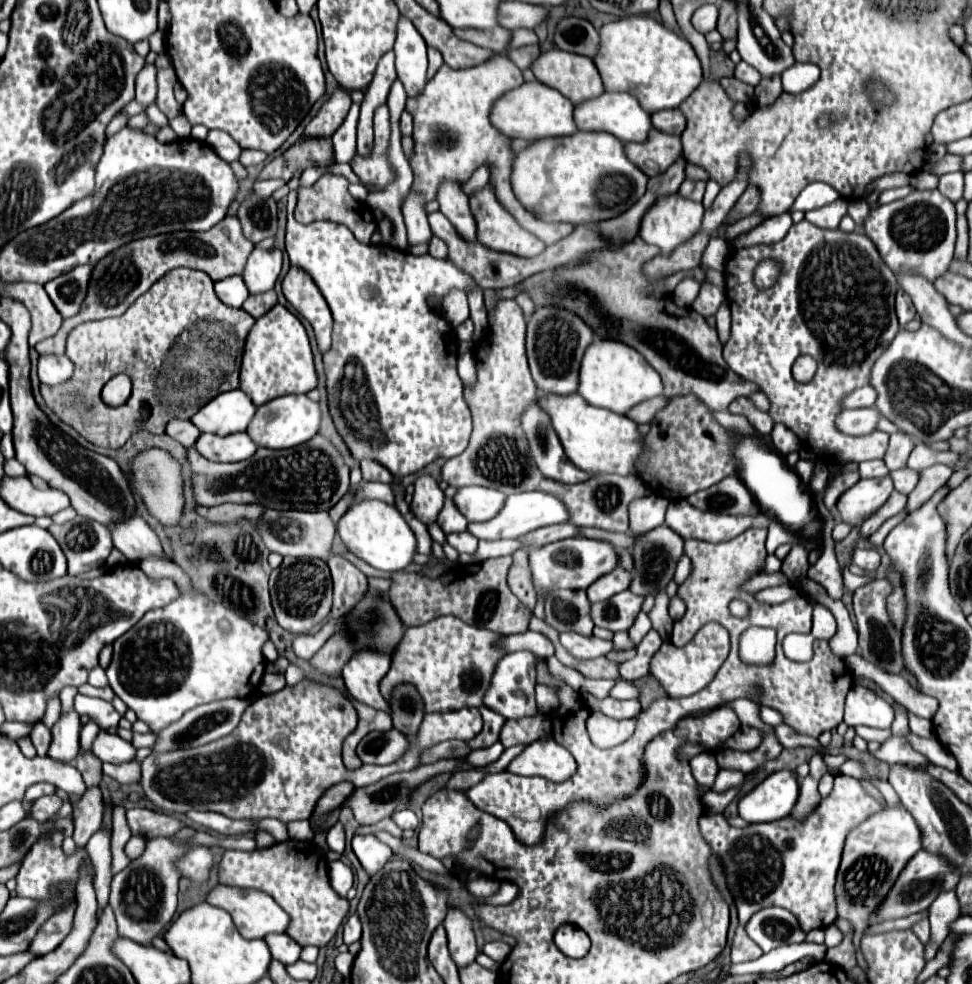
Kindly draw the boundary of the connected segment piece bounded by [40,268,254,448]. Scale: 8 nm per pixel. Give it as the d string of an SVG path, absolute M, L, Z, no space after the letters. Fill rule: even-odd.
M174 268L168 274L164 274L146 294L142 294L142 298L138 298L134 306L126 310L126 314L118 318L84 322L76 326L76 330L70 332L66 344L66 356L76 366L74 376L70 378L70 382L64 382L60 386L42 384L40 392L48 408L52 408L62 422L70 424L78 434L82 434L96 446L120 448L138 430L164 434L166 424L172 418L190 420L196 414L196 410L206 406L212 398L216 398L222 392L238 388L240 360L252 324L252 316L248 316L242 308L230 308L216 298L214 282L206 272L192 268ZM120 372L126 372L132 378L132 396L126 404L110 408L102 402L100 390L112 376ZM144 406L148 406L150 414L142 422L140 412Z

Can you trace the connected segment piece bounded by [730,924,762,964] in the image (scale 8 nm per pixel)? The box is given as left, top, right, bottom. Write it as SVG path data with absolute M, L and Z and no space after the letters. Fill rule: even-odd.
M740 924L736 928L736 934L734 934L734 942L732 942L732 952L730 952L730 958L732 958L732 964L738 964L738 962L750 962L750 960L756 960L762 956L762 950L748 938L744 926Z

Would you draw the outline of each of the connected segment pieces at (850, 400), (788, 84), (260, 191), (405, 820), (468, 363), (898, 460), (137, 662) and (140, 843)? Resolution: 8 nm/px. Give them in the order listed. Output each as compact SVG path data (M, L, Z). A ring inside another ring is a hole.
M862 386L844 400L844 408L870 408L874 406L876 398L878 398L878 392L872 386Z
M796 62L788 70L782 72L782 86L788 94L798 94L808 90L820 78L820 68L816 64L800 64Z
M262 180L262 182L254 182L254 194L258 194L258 196L262 196L262 198L268 198L268 196L272 196L272 192L274 190L278 190L278 188L282 188L286 182L278 182L278 180Z
M404 808L404 810L400 810L400 812L394 812L392 818L394 818L394 822L396 822L402 830L408 830L408 828L414 830L414 828L418 828L418 824L420 824L418 816L416 816L410 808Z
M470 353L458 355L458 374L465 386L472 386L477 379L477 368L474 356Z
M890 434L890 442L888 442L888 450L884 454L884 462L890 470L896 468L904 468L908 454L914 448L914 438L908 434Z
M198 590L180 594L174 602L164 608L156 608L144 614L144 618L130 628L122 638L114 642L112 662L106 668L106 676L114 694L136 712L138 720L146 722L152 732L166 728L184 716L194 706L224 700L224 698L246 698L260 685L266 669L262 644L266 632L250 624L240 614L212 602Z
M132 836L132 838L128 840L128 844L126 844L126 854L128 854L128 858L134 860L134 858L142 856L144 848L146 848L146 840L142 840L142 838L138 838L138 836Z

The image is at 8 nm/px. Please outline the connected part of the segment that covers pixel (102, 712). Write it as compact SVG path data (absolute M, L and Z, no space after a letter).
M78 694L74 698L74 708L78 710L78 714L88 714L90 718L94 718L102 730L108 730L112 726L118 726L120 722L120 714L110 706L110 702L104 702L100 698L88 698Z

